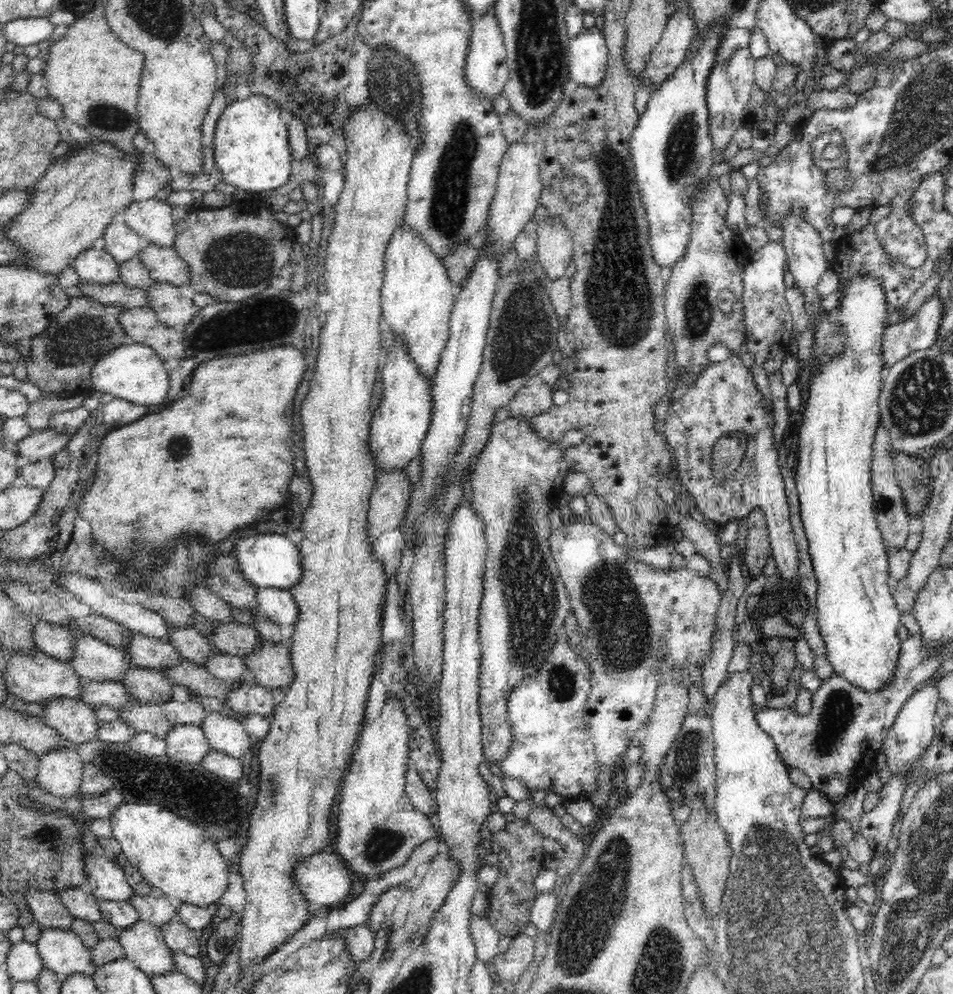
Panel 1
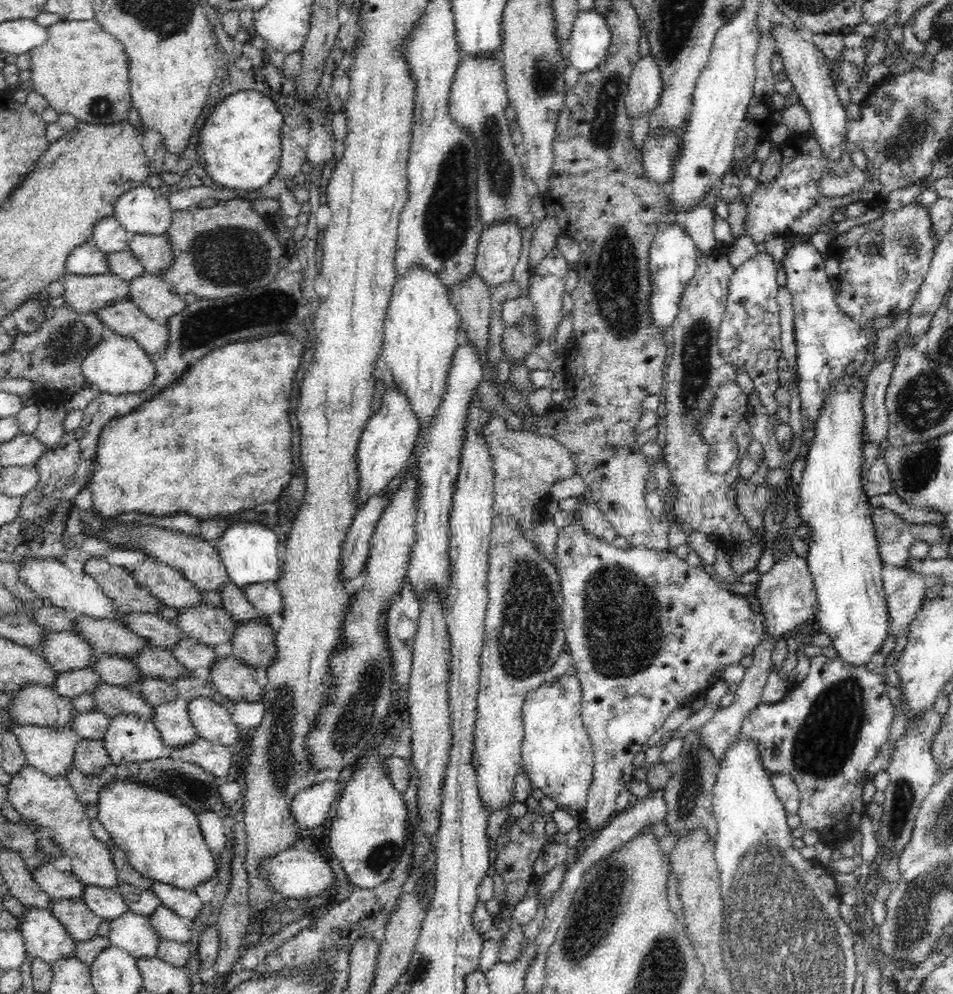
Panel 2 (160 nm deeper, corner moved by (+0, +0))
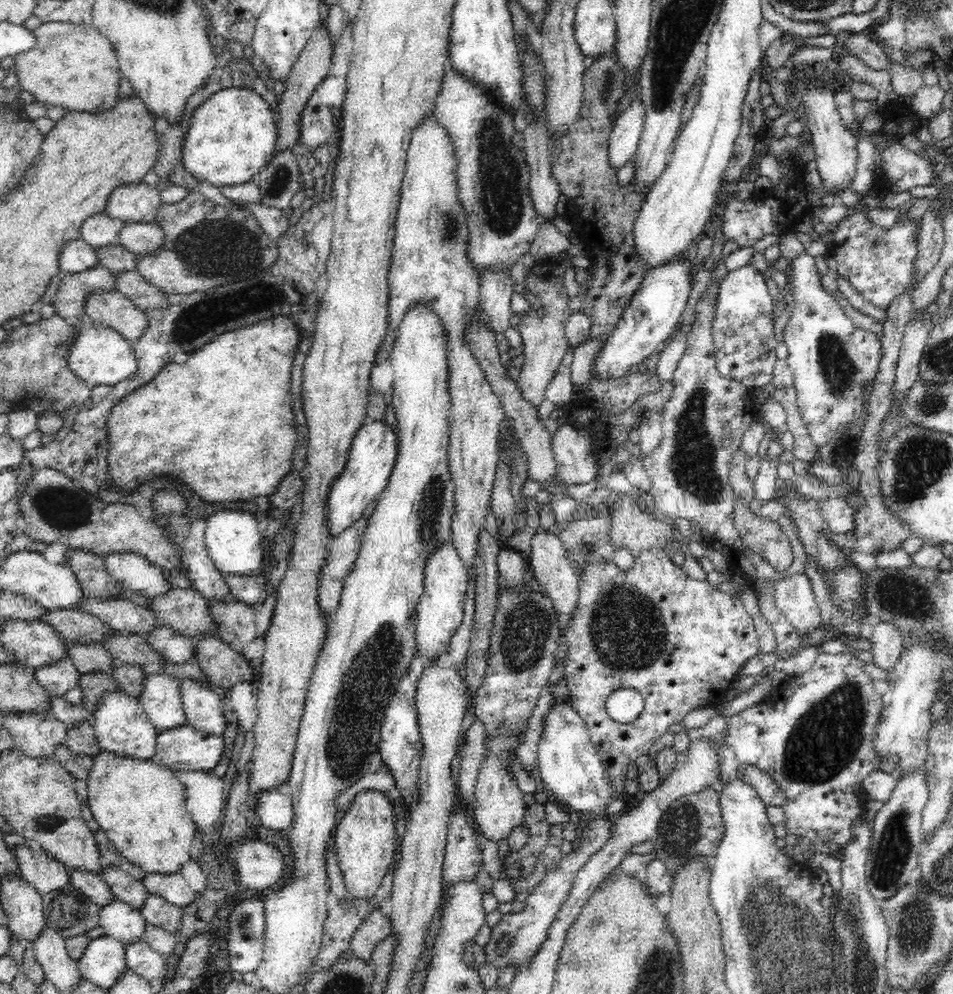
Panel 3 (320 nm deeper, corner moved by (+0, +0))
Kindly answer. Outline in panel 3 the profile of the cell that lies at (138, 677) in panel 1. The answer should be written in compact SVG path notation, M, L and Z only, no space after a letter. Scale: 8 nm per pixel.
M68 643L66 658L72 660L81 673L111 674L111 668L118 663L102 643Z

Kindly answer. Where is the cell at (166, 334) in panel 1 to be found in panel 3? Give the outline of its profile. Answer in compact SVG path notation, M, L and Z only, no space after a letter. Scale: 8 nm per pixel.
M96 292L84 301L85 317L96 326L110 328L136 342L149 326L146 314L120 292Z

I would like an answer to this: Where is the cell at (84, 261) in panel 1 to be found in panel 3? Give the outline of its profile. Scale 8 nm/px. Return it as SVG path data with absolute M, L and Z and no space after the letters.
M82 239L66 242L60 254L61 274L79 274L99 265L98 255L94 247L89 246Z

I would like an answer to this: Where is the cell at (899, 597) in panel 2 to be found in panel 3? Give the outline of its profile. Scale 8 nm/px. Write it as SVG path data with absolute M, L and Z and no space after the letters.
M876 621L873 634L870 636L873 663L891 673L902 654L906 639L899 626L891 622Z

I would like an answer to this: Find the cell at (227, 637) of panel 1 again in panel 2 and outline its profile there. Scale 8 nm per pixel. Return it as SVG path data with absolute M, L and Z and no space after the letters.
M203 601L200 605L179 610L174 622L184 637L195 638L200 644L212 648L231 642L237 625L237 621L224 607L216 607Z

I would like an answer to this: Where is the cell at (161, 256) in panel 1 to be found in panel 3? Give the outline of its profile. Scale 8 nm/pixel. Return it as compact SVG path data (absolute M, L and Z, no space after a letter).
M123 221L118 234L118 244L137 256L158 254L164 246L164 231L156 222Z

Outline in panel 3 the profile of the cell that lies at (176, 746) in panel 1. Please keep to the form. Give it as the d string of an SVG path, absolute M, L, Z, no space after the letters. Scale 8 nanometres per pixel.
M166 673L146 674L138 697L145 715L158 733L187 725L180 681L174 676Z

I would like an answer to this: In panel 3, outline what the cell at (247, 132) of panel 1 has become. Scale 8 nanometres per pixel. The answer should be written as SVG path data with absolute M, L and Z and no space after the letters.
M226 88L226 90L216 92L212 98L202 102L193 114L191 127L185 134L182 145L184 168L200 182L206 181L231 193L236 193L241 184L256 180L258 174L274 158L279 137L277 121L276 110L254 90Z

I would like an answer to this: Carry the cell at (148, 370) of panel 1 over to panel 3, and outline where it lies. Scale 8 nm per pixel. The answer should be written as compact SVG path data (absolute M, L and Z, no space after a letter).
M85 316L74 320L73 326L77 328L77 337L73 340L67 362L77 378L86 381L91 387L96 387L116 386L118 382L124 382L134 376L138 363L133 353L132 342L115 330L96 326Z

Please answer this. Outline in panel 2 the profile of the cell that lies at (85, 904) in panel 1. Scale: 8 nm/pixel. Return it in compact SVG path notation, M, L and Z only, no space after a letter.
M53 864L34 870L32 877L52 899L66 898L83 902L85 885L74 875L60 872L54 868Z

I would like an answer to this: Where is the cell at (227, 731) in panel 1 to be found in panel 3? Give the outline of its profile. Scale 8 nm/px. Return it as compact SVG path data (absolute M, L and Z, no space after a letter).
M184 678L180 681L180 692L187 725L206 734L225 736L227 710L213 687L208 689L196 679Z

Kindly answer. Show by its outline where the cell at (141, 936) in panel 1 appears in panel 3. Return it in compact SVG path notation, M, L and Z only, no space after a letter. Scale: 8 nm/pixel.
M112 899L99 912L99 925L105 934L124 944L142 941L145 924L141 910L120 899Z

